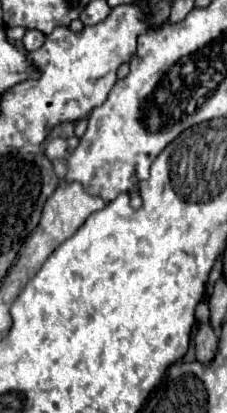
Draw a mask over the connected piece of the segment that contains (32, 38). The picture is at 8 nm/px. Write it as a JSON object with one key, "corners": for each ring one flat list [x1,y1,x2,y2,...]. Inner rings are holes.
{"corners":[[27,31,25,33,25,37,23,37,23,47,27,49,27,51,35,51,35,49,39,49,41,45,43,45,43,41,45,41,45,35,41,33,41,31]]}

